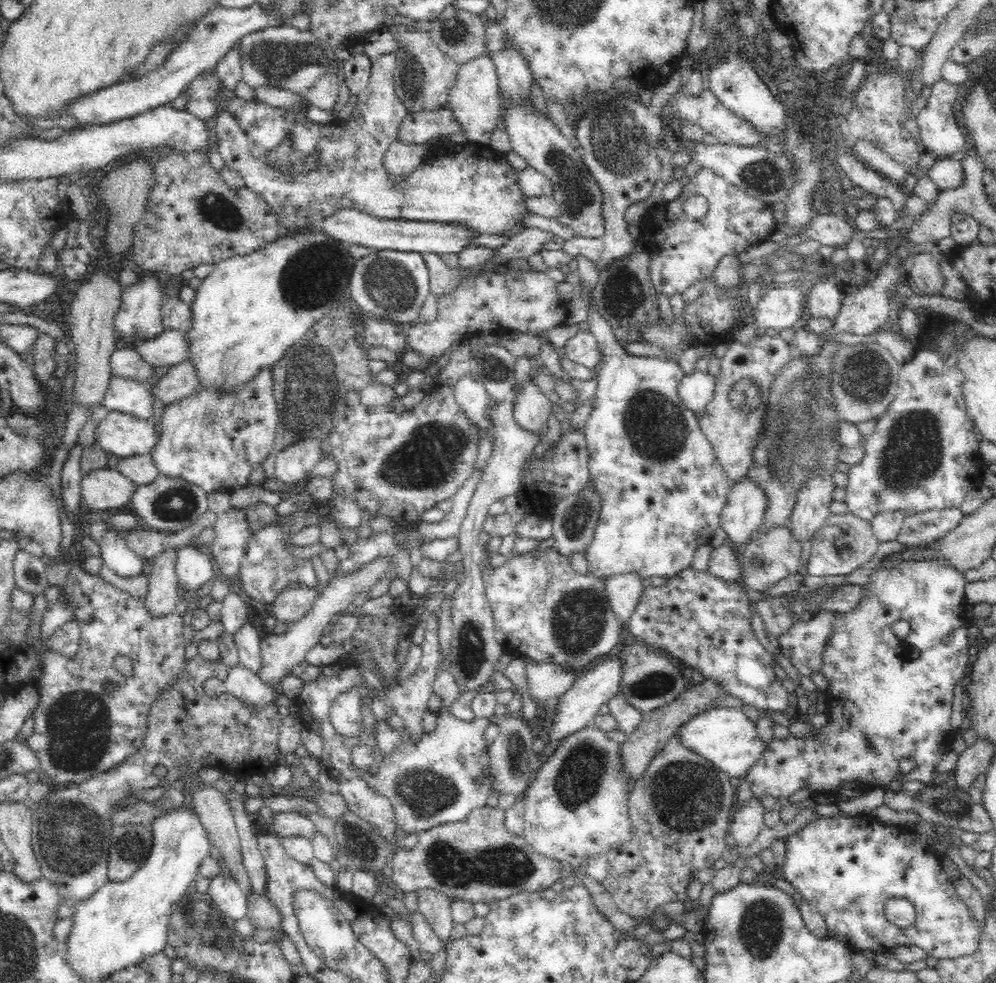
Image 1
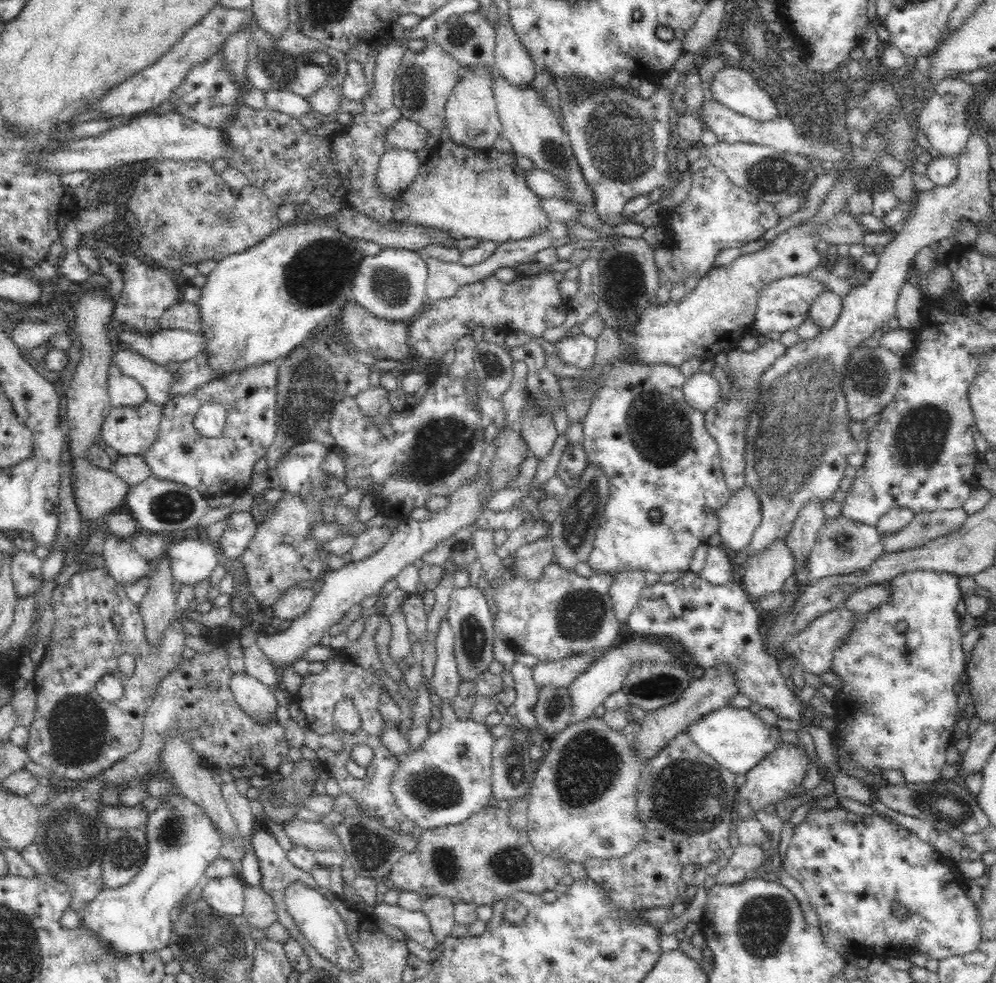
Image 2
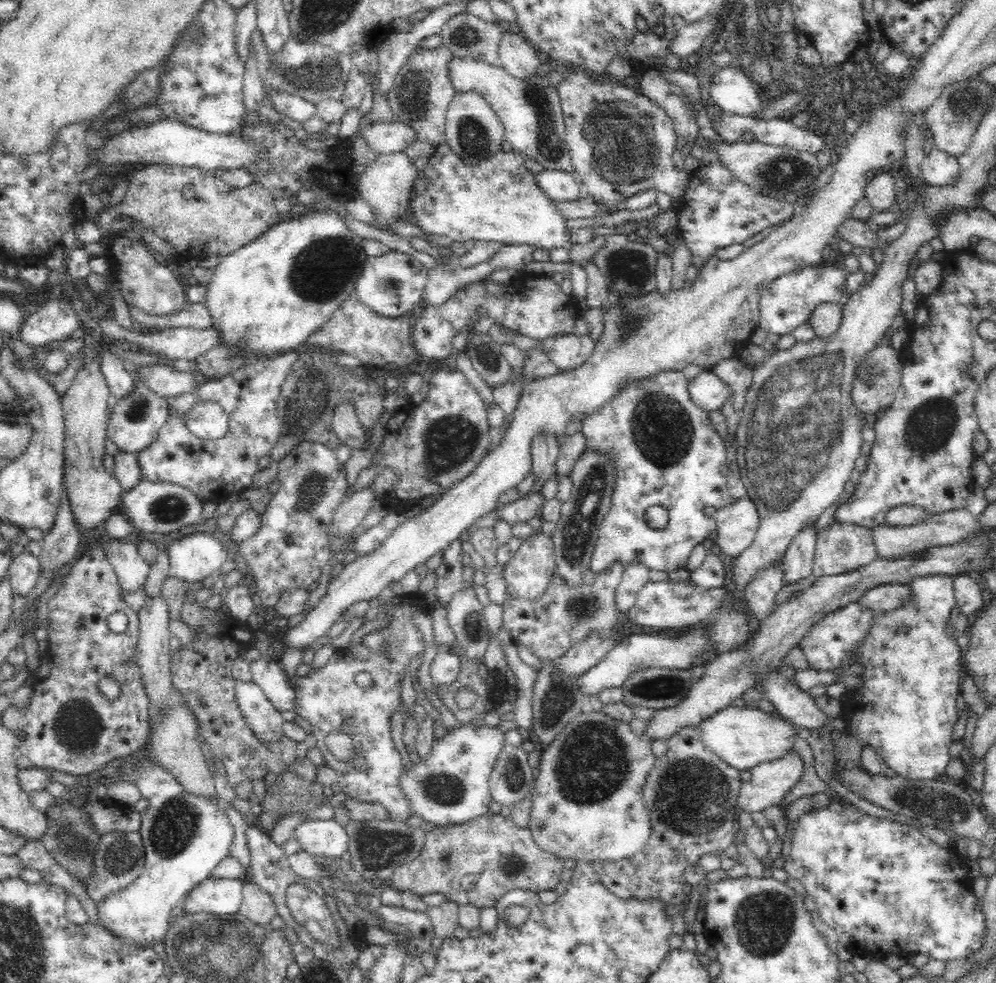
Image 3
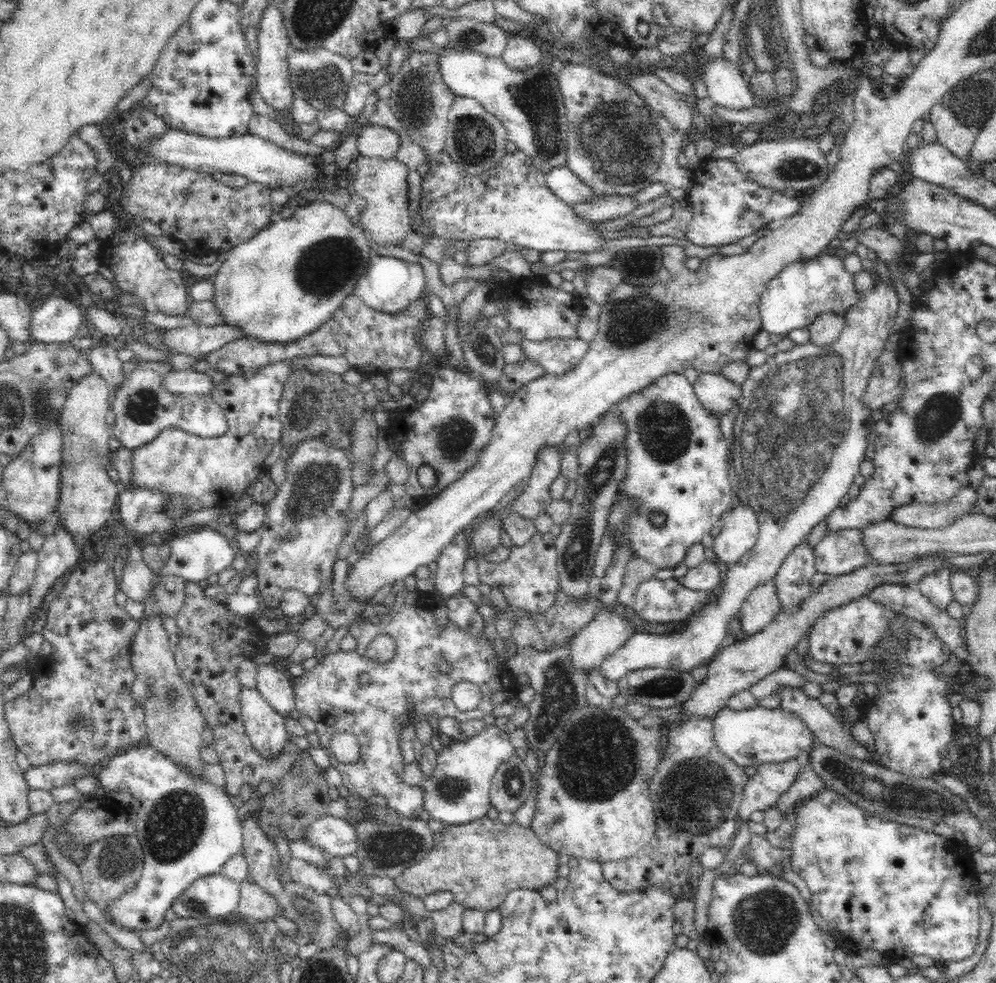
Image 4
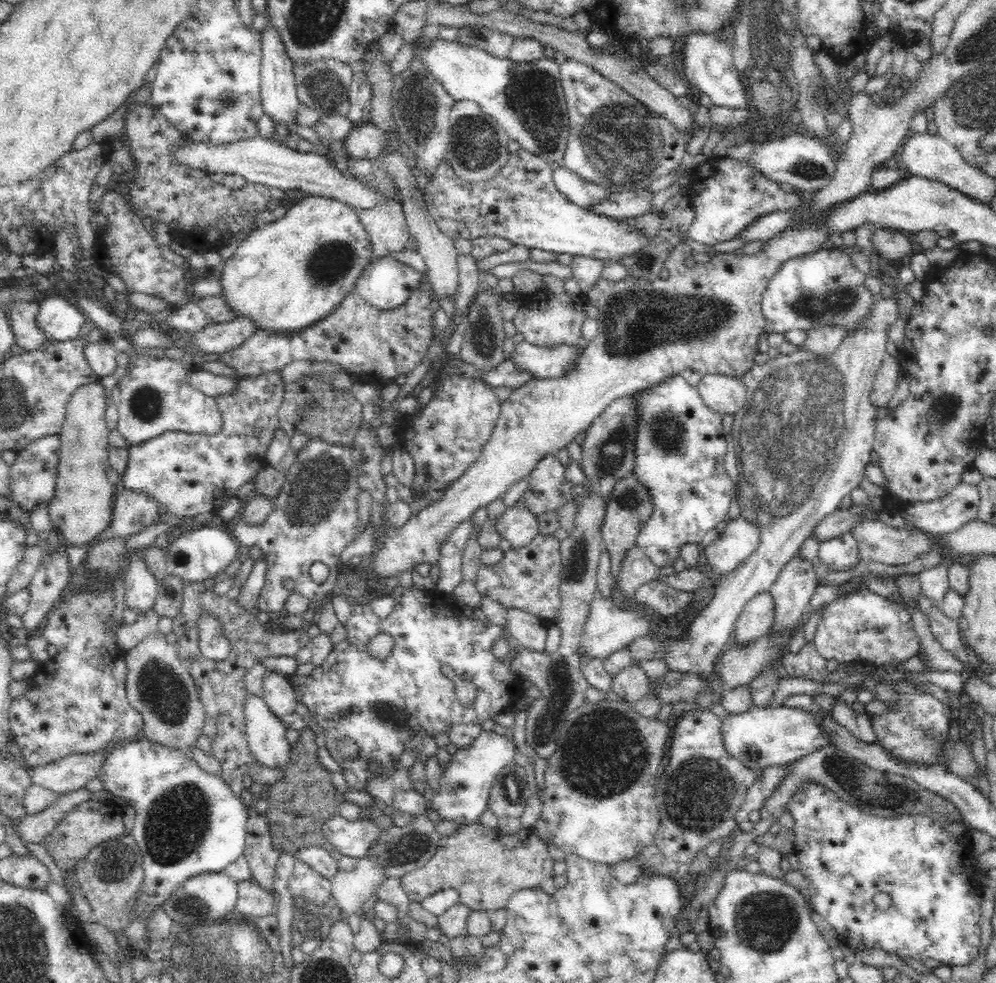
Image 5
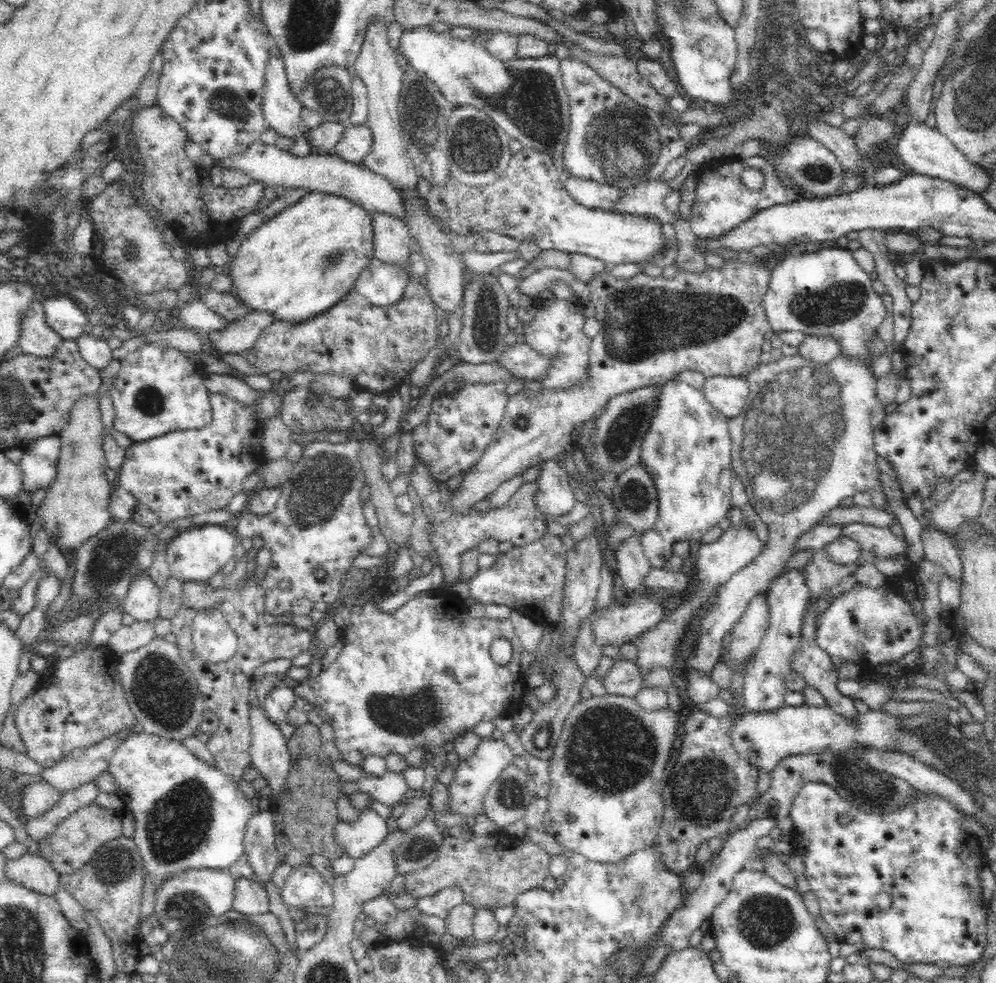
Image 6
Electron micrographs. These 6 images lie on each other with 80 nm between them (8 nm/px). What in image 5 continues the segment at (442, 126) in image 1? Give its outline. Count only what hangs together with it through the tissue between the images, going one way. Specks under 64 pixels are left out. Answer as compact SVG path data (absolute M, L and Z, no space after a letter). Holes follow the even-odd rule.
M370 122L354 124L343 139L342 150L350 159L376 159L385 152L387 136Z

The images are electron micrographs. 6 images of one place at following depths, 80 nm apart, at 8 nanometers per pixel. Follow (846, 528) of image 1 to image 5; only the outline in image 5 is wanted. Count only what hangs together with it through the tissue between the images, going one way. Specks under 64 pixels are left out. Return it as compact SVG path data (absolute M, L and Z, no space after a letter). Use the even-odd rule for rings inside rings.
M850 532L819 544L819 561L831 570L848 570L858 564L859 546Z

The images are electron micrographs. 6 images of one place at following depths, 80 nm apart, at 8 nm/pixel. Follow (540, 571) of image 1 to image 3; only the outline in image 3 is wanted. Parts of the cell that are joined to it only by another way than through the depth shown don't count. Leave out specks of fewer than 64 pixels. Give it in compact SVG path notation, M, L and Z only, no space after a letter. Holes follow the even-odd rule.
M616 560L602 574L596 575L591 585L572 587L554 573L546 592L539 601L514 599L507 596L502 604L503 625L510 631L517 645L524 645L539 659L558 658L570 650L578 640L584 640L590 633L612 633L619 612L615 603L615 592L622 580L626 564Z

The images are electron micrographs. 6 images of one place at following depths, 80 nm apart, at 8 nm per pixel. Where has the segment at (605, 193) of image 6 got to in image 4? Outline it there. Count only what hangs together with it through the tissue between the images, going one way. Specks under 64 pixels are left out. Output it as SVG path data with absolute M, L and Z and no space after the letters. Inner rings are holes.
M552 167L546 173L546 184L560 200L575 205L593 199L596 194L591 186L582 182L568 167Z

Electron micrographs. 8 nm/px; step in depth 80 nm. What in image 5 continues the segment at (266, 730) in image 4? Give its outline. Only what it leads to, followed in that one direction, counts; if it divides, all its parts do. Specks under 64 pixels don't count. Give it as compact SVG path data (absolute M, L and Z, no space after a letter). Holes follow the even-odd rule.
M248 696L244 703L249 750L262 767L284 770L290 756L285 725L276 717L263 697Z

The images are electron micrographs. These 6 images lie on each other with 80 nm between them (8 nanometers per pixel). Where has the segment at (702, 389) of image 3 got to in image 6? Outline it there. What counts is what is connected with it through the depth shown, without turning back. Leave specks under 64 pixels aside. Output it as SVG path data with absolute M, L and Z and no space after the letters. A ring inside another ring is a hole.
M714 376L706 378L705 398L729 420L746 412L750 402L750 385L746 377Z

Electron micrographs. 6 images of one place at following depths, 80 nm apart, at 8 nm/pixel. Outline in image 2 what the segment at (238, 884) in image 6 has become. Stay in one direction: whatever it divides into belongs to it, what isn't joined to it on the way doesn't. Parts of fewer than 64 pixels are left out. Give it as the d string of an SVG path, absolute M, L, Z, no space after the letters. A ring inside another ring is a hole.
M247 885L243 891L244 905L242 914L253 928L266 928L278 920L273 899L261 886Z

